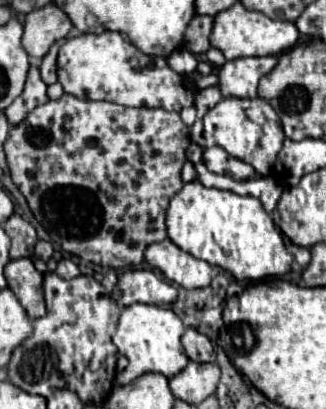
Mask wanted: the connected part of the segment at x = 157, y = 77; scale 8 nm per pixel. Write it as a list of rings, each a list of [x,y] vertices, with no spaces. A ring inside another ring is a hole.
[[[117,32],[69,38],[57,56],[57,76],[67,94],[83,100],[107,100],[133,108],[165,108],[175,112],[193,106],[195,100],[195,88],[189,86],[181,74],[171,70],[165,58],[139,52]]]

